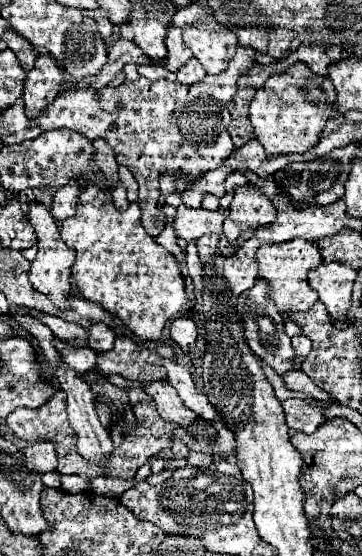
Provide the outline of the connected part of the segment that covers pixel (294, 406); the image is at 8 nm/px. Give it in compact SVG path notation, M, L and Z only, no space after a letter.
M287 399L283 401L285 417L289 429L303 431L303 433L313 433L319 425L323 425L325 419L325 405L311 405L301 399Z

